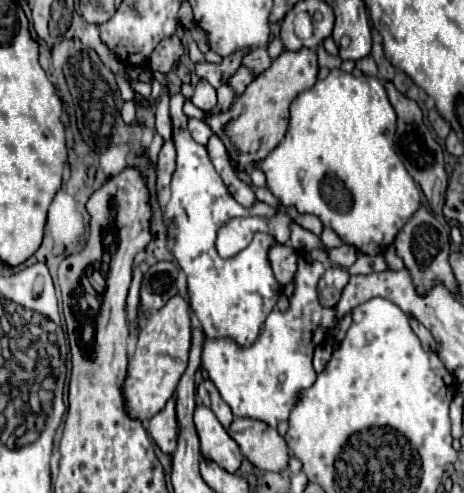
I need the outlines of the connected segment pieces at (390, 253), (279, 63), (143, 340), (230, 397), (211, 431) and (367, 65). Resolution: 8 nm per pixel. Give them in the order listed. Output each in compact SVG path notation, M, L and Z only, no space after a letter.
M393 244L385 250L385 254L383 254L383 258L385 258L385 262L387 262L387 268L389 270L401 270L403 268L403 260L395 254L395 248L393 248Z
M301 48L297 52L283 50L273 64L259 74L243 94L239 94L233 102L233 106L227 112L219 114L207 114L193 106L191 100L185 100L183 112L187 118L199 118L211 126L213 132L223 132L235 146L235 150L241 154L241 160L237 164L237 170L253 168L253 164L261 162L283 138L289 126L289 104L301 94L303 90L309 90L317 80L317 56L309 48Z
M173 296L163 308L149 314L139 330L137 350L129 360L129 374L125 380L125 402L129 414L139 420L153 418L173 396L189 360L191 348L191 318L189 304L183 296Z
M301 252L295 276L295 294L291 296L289 310L273 310L253 346L241 348L227 338L205 342L203 368L209 372L221 398L231 406L233 416L261 420L275 428L281 420L289 418L297 392L309 388L317 378L311 364L313 350L317 346L313 342L313 332L325 332L335 324L335 308L323 308L317 300L317 282L323 272L325 268L321 262L313 260L307 252Z
M203 404L195 408L195 426L201 440L201 454L217 462L227 472L237 472L243 460L239 444L227 434L215 414Z
M365 56L365 58L357 60L355 66L357 66L365 76L377 76L377 66L375 66L375 62L373 62L371 56Z

